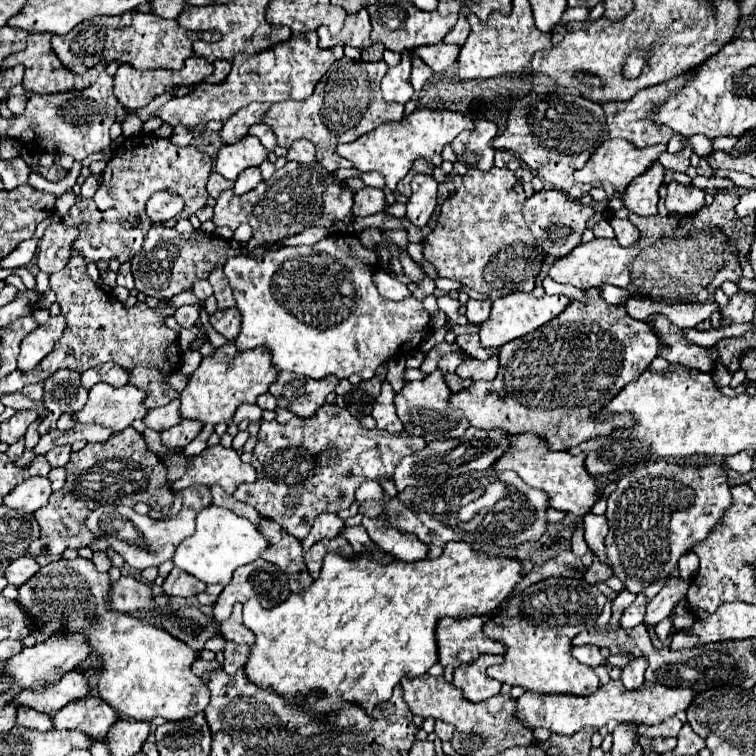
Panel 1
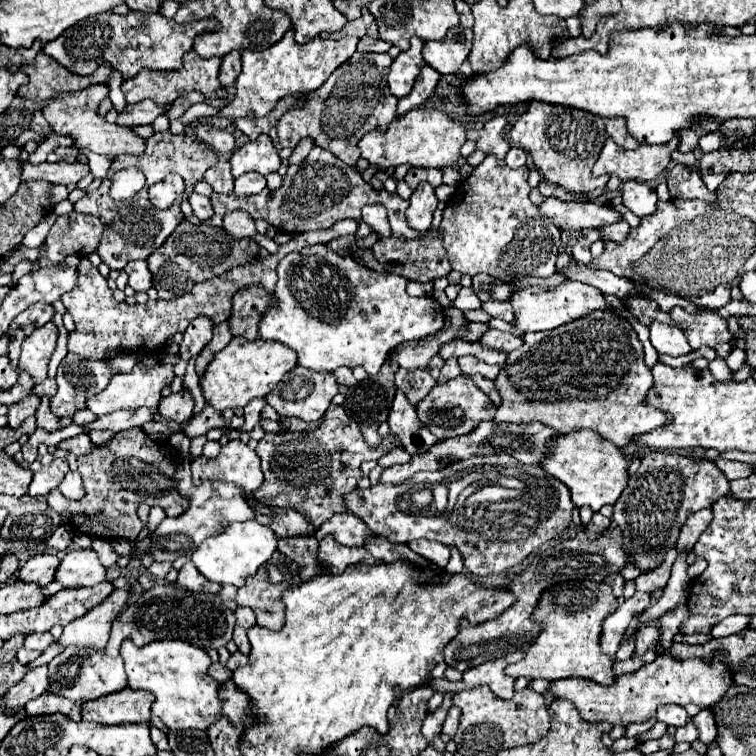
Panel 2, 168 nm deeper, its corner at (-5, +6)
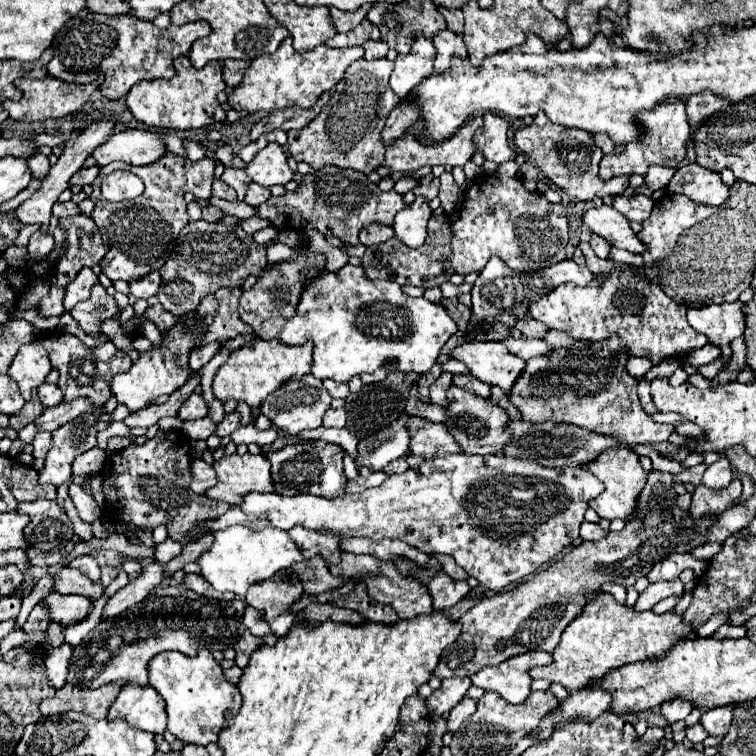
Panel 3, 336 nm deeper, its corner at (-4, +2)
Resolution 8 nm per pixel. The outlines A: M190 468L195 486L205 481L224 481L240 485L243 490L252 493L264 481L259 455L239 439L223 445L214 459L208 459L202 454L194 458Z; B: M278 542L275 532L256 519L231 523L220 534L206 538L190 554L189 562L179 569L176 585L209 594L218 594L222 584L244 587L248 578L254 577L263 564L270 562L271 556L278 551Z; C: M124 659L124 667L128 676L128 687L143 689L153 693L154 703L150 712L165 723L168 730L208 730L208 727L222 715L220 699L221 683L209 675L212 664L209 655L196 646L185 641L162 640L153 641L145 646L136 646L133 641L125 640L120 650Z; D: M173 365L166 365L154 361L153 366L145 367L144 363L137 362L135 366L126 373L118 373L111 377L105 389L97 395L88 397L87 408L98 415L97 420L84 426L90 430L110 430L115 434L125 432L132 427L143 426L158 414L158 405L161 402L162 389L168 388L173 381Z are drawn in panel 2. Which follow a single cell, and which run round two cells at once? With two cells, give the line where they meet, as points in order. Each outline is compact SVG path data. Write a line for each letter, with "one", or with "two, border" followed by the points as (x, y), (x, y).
A: one
B: two, border (189, 560), (203, 575), (221, 584)
C: one
D: two, border (157, 408), (118, 409), (98, 416)

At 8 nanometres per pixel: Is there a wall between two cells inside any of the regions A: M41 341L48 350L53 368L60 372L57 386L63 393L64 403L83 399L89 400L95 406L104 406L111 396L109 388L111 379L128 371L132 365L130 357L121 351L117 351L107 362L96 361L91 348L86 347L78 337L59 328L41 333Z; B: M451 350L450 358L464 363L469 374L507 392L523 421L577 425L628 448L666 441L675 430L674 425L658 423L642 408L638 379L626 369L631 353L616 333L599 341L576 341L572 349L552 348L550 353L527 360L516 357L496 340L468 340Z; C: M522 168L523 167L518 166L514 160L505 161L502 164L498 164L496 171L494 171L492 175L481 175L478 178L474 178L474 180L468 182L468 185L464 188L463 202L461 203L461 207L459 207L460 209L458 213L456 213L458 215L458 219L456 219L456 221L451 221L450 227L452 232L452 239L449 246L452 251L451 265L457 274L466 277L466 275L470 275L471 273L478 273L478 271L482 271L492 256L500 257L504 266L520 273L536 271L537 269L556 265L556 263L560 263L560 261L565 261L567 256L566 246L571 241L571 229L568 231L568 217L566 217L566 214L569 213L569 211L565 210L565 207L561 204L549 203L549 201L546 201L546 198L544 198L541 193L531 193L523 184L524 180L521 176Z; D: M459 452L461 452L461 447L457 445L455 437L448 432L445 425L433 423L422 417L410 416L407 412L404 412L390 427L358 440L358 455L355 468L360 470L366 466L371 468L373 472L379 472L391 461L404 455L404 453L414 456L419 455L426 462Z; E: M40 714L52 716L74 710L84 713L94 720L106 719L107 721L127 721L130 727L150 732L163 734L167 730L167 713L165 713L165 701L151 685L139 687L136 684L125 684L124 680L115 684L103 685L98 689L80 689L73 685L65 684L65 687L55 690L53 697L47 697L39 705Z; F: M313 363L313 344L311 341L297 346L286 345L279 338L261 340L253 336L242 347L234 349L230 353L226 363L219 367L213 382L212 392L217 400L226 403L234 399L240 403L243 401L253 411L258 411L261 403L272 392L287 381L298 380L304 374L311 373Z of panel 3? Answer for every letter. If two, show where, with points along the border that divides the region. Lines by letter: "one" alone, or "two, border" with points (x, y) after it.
A: one
B: two, border (525, 360), (523, 368), (507, 392)
C: one
D: two, border (408, 415), (404, 419), (404, 428), (408, 435), (409, 452)
E: two, border (124, 683), (108, 706), (106, 717)
F: one

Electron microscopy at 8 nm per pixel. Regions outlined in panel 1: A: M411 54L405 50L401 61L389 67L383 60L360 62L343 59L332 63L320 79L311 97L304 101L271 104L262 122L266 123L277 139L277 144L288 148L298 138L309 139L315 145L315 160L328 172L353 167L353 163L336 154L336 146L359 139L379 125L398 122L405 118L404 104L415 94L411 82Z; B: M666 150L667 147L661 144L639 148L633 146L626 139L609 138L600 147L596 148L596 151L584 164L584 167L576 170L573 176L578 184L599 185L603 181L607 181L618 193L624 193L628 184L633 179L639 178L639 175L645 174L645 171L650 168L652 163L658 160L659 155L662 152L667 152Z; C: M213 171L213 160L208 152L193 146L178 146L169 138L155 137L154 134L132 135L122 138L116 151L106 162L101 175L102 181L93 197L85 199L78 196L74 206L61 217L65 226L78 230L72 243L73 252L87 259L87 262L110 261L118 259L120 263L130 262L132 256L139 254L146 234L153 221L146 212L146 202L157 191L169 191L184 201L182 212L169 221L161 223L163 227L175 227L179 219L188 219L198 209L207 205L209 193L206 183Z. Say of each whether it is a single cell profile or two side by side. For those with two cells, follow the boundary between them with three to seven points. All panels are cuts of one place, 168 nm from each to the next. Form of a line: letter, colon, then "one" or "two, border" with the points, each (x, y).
A: two, border (389, 67), (380, 82), (381, 95), (388, 102), (398, 102), (403, 105)
B: one
C: one

